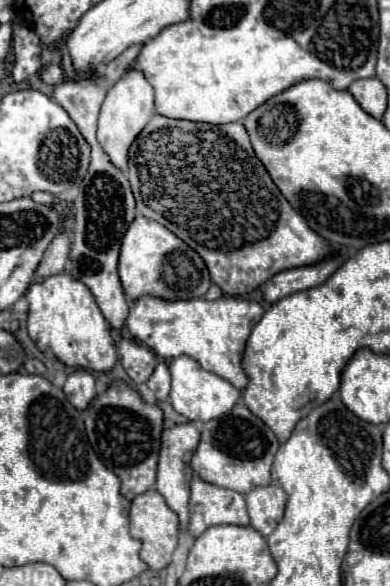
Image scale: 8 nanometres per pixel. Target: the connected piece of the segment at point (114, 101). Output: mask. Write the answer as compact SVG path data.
M127 69L119 81L107 91L107 97L101 105L101 115L99 115L99 127L97 127L97 137L99 143L103 145L105 153L111 157L113 165L119 165L119 169L127 169L127 149L131 141L141 133L141 129L147 125L153 113L153 87L145 79L143 71L139 69Z

